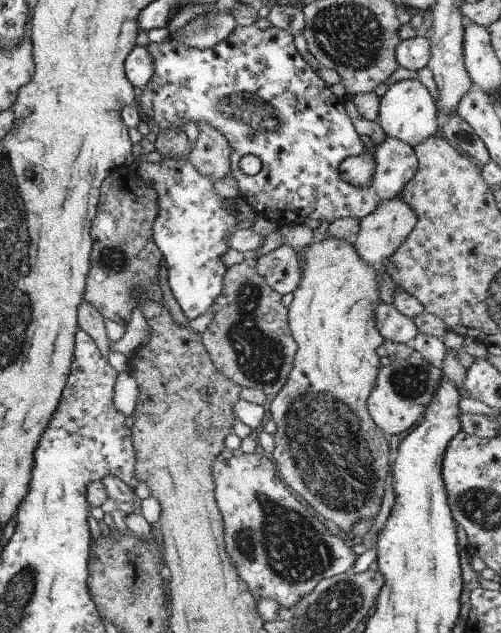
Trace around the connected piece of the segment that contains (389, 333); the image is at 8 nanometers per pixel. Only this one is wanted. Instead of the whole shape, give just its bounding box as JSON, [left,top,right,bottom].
[375,300,418,344]

